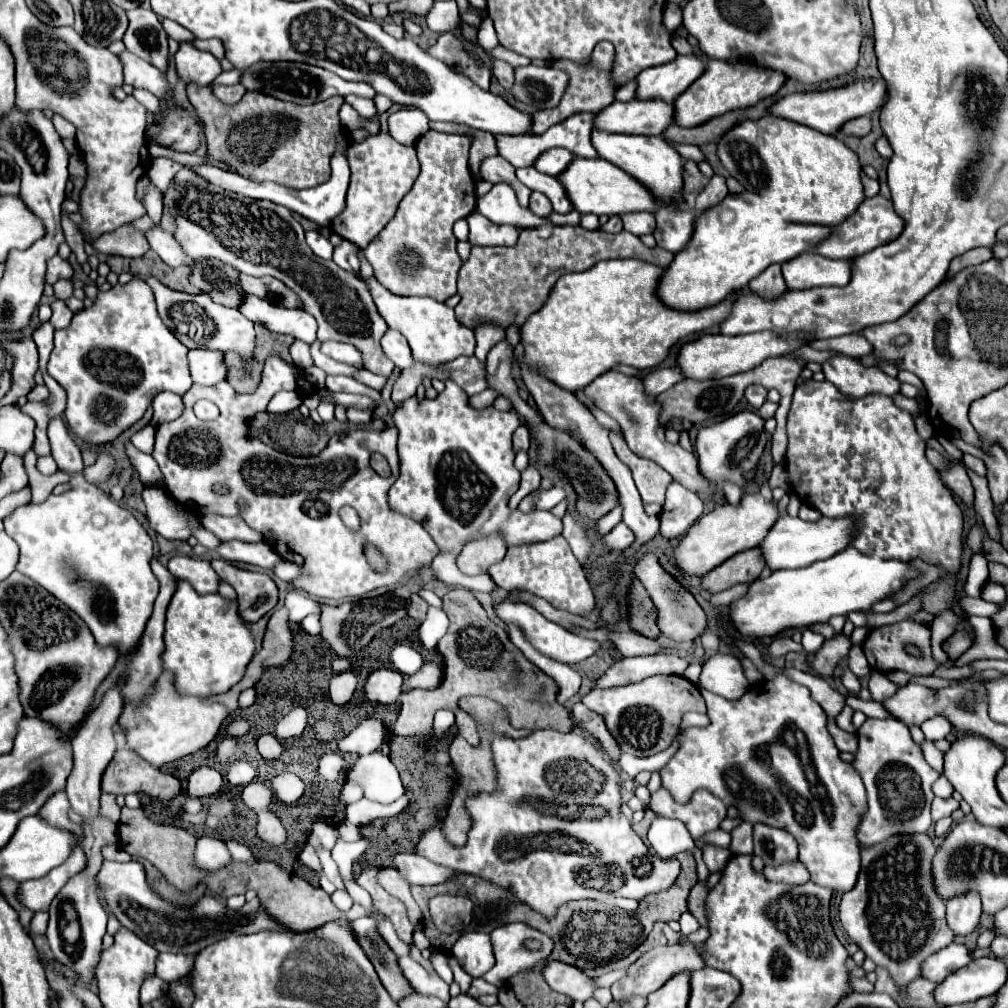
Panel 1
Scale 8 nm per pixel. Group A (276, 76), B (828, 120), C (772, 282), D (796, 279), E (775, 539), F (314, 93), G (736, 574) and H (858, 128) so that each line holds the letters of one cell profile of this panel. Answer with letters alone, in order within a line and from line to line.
A F
B
C
D
E
G
H

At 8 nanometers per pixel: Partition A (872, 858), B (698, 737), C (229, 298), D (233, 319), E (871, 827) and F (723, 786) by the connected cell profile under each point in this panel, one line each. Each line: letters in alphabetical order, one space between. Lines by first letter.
A
B F
C
D
E

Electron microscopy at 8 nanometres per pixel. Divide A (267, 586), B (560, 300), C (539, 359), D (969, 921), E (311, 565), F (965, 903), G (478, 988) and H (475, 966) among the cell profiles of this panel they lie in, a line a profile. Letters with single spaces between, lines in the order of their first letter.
A
B C
D F
E
G
H

